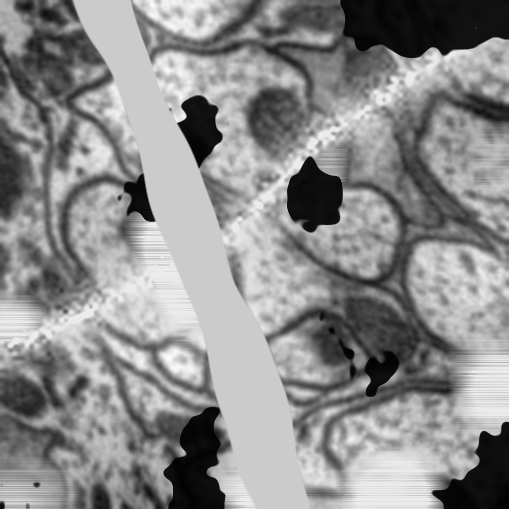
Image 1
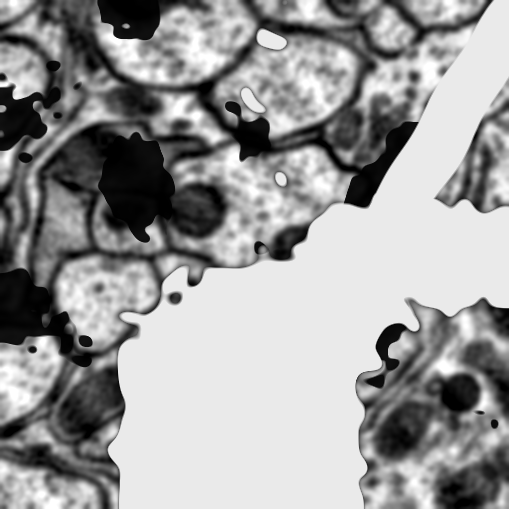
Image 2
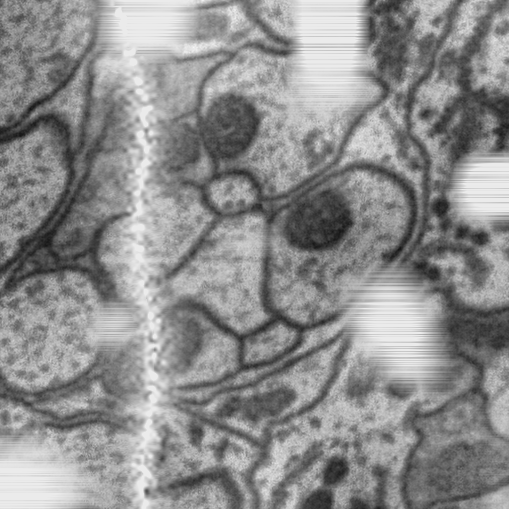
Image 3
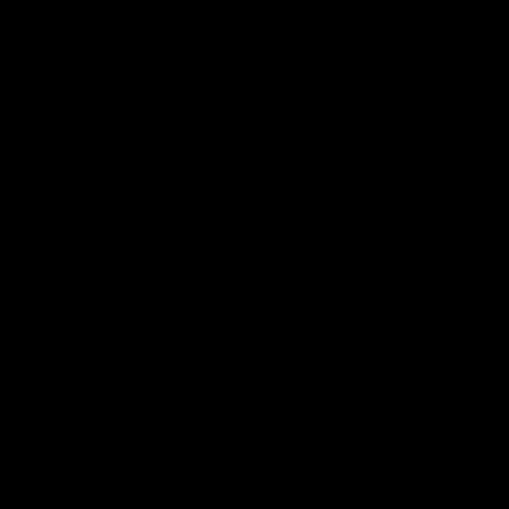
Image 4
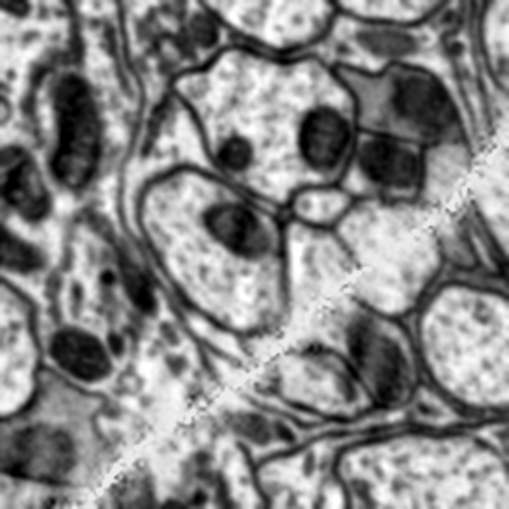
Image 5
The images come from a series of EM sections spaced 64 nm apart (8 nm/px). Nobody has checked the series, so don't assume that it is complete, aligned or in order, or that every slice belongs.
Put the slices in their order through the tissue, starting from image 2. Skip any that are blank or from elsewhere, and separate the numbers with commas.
2, 5, 1, 3

